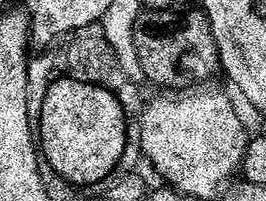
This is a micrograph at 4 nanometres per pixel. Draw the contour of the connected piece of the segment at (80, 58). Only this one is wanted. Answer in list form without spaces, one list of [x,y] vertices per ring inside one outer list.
[[[100,22],[69,31],[56,43],[36,52],[30,58],[27,69],[26,108],[27,125],[31,129],[33,143],[40,144],[41,142],[43,97],[46,96],[47,89],[55,80],[65,78],[83,81],[85,84],[97,84],[113,93],[113,96],[119,101],[120,107],[124,109],[126,118],[125,147],[118,166],[122,172],[138,168],[139,161],[142,162],[143,159],[140,118],[145,99],[141,97],[140,86],[131,81],[123,71],[113,47],[109,45],[109,41],[104,35],[104,29]]]

